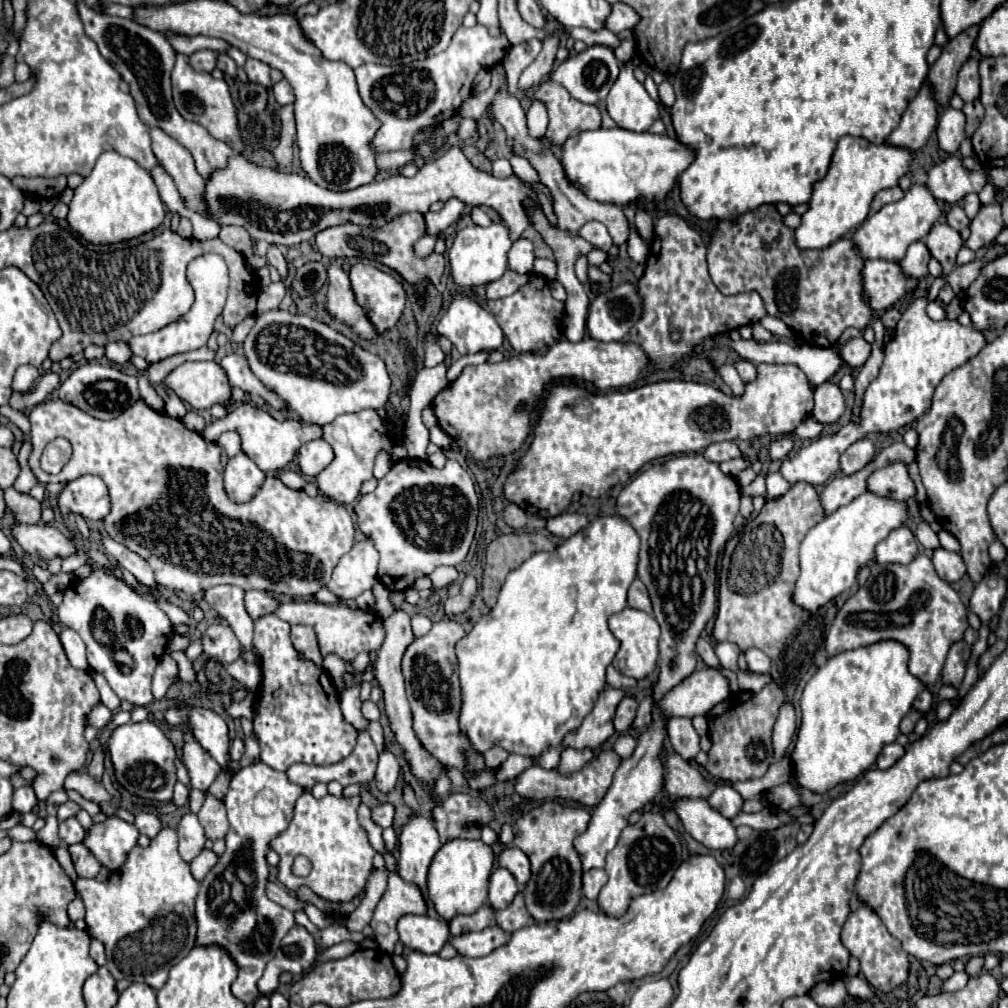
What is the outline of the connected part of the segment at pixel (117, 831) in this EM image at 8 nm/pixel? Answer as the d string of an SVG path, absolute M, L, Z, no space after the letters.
M114 816L86 830L84 846L92 850L92 854L104 868L118 870L126 862L128 852L136 846L138 836L140 832L134 824L128 824Z

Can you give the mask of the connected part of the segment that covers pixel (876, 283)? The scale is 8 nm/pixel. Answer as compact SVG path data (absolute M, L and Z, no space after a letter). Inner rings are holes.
M868 260L864 266L864 294L870 298L872 310L892 308L906 292L918 288L916 278L904 278L900 264L892 260Z

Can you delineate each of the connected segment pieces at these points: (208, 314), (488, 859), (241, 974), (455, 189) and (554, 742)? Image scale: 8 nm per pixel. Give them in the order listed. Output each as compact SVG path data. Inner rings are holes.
M202 254L200 258L194 258L188 264L186 278L196 294L192 308L178 322L172 322L158 332L152 332L146 336L136 336L130 340L130 350L136 356L142 356L148 364L160 362L160 360L180 354L180 352L202 348L214 330L214 320L222 314L222 308L226 302L226 290L228 290L228 268L226 268L224 258L220 258L218 254Z
M452 840L446 842L434 856L428 868L428 898L444 920L456 914L472 914L488 898L488 878L494 866L494 852L482 840Z
M264 762L238 770L232 776L230 790L224 800L230 820L226 852L202 880L202 888L196 898L196 944L214 944L228 950L228 956L238 966L238 978L232 984L232 994L244 1004L254 1004L258 1000L260 994L256 982L272 960L272 954L276 954L284 934L294 926L294 914L268 900L264 894L268 878L266 852L270 850L270 840L290 824L294 802L302 792L302 786L288 782L286 772L276 772Z
M450 146L438 158L426 162L412 178L394 174L348 192L332 192L320 188L308 176L282 174L256 166L242 154L232 156L228 168L216 170L210 180L206 180L208 212L218 224L244 226L254 242L258 242L260 234L260 238L284 246L298 246L300 242L316 236L322 230L322 218L324 228L346 222L362 226L384 226L392 218L410 210L426 214L434 202L446 202L450 198L462 200L466 206L488 206L496 210L510 228L510 238L518 240L520 234L530 226L530 220L522 208L522 200L526 196L534 198L534 192L526 182L516 176L500 180L488 172L474 168L456 146ZM258 218L262 218L260 224Z
M612 514L612 516L598 516L588 522L588 526L580 532L576 532L572 538L566 538L560 546L556 546L554 552L536 552L530 556L522 566L512 570L498 594L498 602L494 610L490 610L486 616L478 620L478 624L468 632L458 644L456 644L456 656L458 656L458 674L460 674L460 686L462 686L462 712L460 712L460 728L470 738L472 748L476 752L484 752L492 746L502 746L510 754L520 756L538 756L544 750L558 746L566 732L578 728L578 724L584 720L584 716L592 710L600 690L606 688L606 668L612 662L614 654L620 648L618 638L608 628L608 618L620 610L626 608L626 592L628 586L636 578L636 564L638 564L638 550L640 550L640 538L636 530L626 522L626 518Z

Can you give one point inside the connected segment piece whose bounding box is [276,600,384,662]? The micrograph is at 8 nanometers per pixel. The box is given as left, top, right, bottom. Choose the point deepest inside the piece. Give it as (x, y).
(342, 630)

